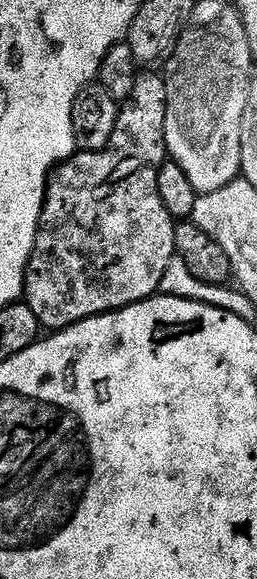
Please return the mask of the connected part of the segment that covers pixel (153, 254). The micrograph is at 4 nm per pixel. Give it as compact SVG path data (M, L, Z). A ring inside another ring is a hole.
M154 70L139 75L132 94L121 105L109 148L99 152L75 151L59 164L46 182L46 197L38 223L38 237L26 267L24 302L46 330L70 328L105 312L119 312L130 304L149 300L161 289L164 270L176 255L174 217L164 210L158 189L158 170L166 163L166 81Z

